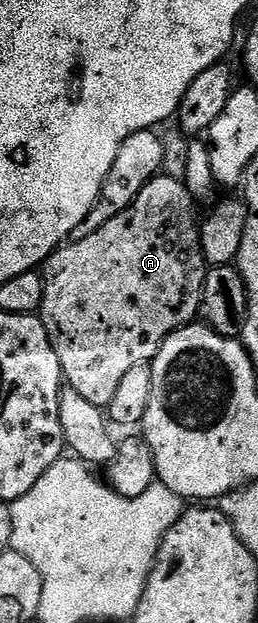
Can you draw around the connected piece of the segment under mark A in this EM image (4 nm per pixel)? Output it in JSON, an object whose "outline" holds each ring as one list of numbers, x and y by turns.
{"outline":[[158,174,148,182,148,185,134,198,134,202,122,214,110,218,102,230,94,230,87,238,65,242,44,261,42,275,44,277,44,293,42,294,42,306,39,310,40,321,46,326,46,334,50,338,50,346,54,346,54,354,58,354,60,369,64,375,64,384,69,388,78,390,86,402,94,406,107,409,108,403,118,391,118,381,127,374,133,366,151,364,158,350,164,345,164,340,178,329,193,323,200,316,200,303,202,302,202,290,206,282,206,274,210,265,204,260,202,242,200,241,201,221,196,221,197,197,190,194,190,190,184,185,183,180,175,180,169,176]]}

